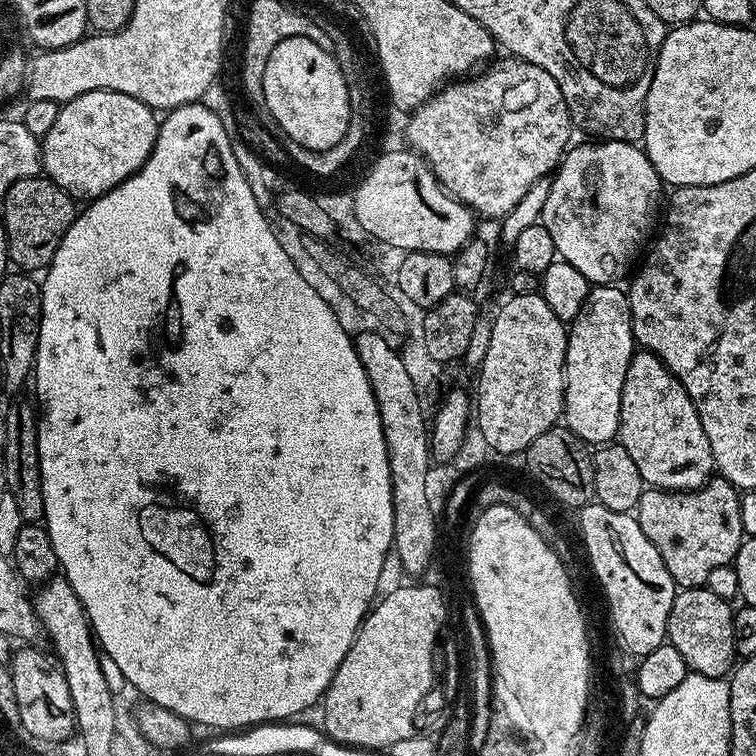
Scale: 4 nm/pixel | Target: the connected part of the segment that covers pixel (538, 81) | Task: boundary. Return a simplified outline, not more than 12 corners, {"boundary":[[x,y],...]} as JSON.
{"boundary":[[497,59],[409,115],[407,147],[493,222],[574,133],[546,70]]}

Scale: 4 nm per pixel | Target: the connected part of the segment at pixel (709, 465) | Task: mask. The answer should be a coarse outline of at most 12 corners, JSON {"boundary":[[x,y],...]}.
{"boundary":[[652,352],[622,382],[618,442],[647,487],[713,479],[692,395]]}

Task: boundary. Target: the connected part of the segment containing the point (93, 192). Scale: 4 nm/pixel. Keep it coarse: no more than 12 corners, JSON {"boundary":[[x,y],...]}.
{"boundary":[[117,92],[61,104],[43,175],[105,196],[150,158],[150,106]]}

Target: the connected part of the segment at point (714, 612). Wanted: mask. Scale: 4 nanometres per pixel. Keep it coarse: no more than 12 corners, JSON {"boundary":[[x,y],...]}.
{"boundary":[[677,591],[667,643],[689,672],[724,678],[738,657],[733,605]]}

